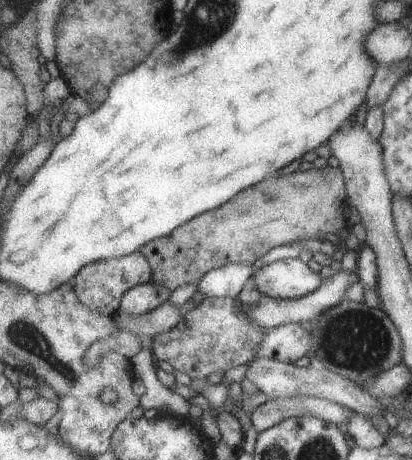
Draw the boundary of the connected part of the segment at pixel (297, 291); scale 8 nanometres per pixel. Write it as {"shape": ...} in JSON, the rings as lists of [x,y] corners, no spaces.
{"shape":[[[299,257],[269,263],[252,276],[255,288],[261,295],[276,299],[298,299],[307,296],[322,283],[321,275],[313,272]]]}

